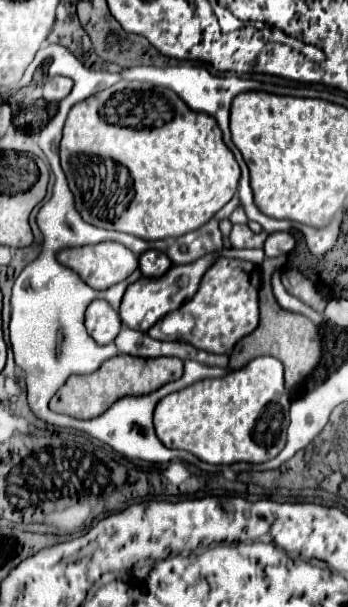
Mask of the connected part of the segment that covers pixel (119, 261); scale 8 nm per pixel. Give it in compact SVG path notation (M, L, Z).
M115 241L63 249L57 253L57 261L73 269L93 289L109 289L125 281L139 267L137 257Z

